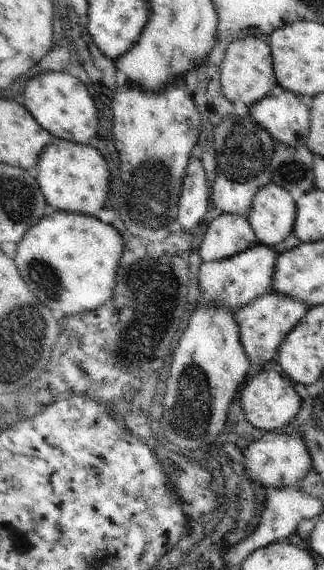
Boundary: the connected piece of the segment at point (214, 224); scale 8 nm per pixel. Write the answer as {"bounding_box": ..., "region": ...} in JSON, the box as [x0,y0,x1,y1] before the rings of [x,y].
{"bounding_box":[199,214,256,263],"region":[[[219,214],[208,225],[199,255],[205,263],[223,261],[243,253],[255,243],[256,235],[245,217]]]}

